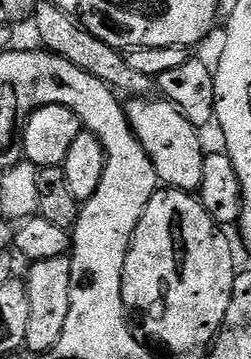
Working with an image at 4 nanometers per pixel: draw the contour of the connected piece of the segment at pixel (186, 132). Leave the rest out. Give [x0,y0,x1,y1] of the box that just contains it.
[125,96,206,192]

